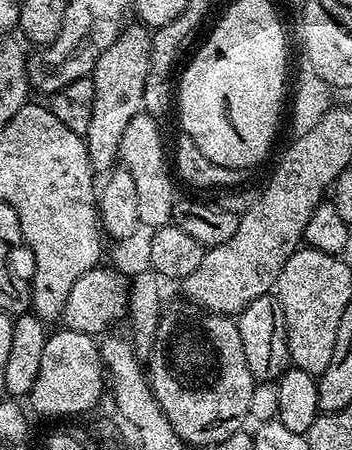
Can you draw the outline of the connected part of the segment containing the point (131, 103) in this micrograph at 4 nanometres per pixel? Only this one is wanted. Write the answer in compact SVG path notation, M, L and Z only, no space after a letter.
M129 22L126 23L125 27L122 28L119 38L115 38L115 42L111 42L111 46L107 46L107 50L103 50L103 54L99 54L99 62L95 62L93 71L91 73L91 79L95 86L95 107L91 110L91 126L87 126L87 130L83 133L83 139L85 144L89 148L89 157L91 158L91 166L93 167L94 173L97 174L108 174L113 171L115 165L119 160L119 153L117 147L123 136L123 130L127 130L127 122L131 122L131 118L135 118L139 115L143 108L143 90L147 86L147 70L151 66L151 42L153 41L150 29L146 25L140 22Z

